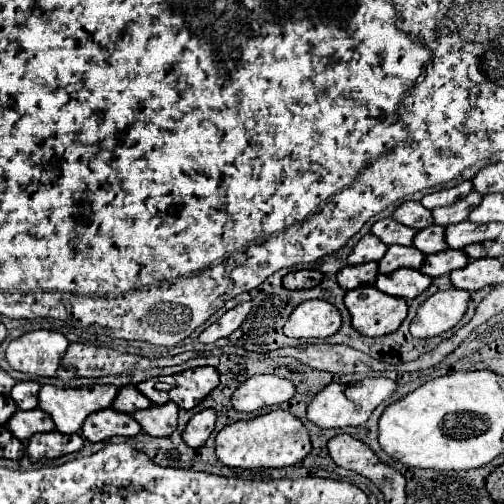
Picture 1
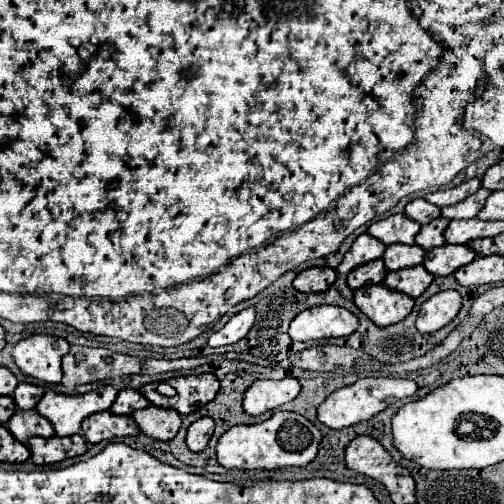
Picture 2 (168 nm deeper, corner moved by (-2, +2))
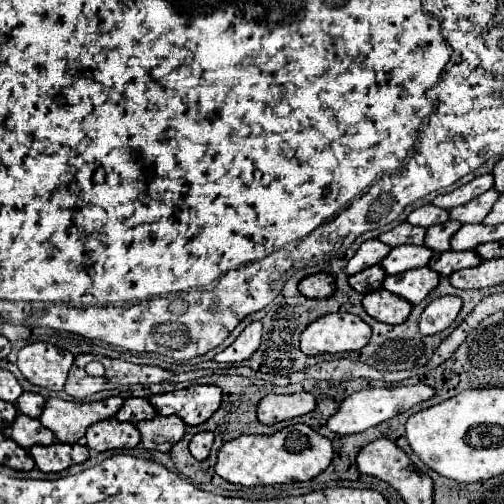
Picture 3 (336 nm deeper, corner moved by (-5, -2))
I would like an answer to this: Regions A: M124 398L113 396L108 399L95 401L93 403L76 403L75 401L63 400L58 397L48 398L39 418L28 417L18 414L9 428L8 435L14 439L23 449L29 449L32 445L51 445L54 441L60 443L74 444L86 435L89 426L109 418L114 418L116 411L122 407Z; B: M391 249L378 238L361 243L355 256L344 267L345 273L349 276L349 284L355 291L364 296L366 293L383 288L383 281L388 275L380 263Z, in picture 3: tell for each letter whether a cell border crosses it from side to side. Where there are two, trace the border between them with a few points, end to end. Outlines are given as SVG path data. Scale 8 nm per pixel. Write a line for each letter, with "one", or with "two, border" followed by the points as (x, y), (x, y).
A: two, border (38, 418), (52, 432), (55, 440)
B: two, border (379, 265), (372, 264), (349, 276)

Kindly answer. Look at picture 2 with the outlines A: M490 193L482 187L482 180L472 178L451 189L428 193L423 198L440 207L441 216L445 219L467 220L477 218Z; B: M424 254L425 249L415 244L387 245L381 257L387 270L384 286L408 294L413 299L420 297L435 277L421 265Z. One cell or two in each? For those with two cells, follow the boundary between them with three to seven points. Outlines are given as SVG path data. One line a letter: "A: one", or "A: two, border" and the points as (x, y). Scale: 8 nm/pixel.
A: two, border (481, 187), (458, 202), (440, 207)
B: two, border (420, 265), (416, 264), (411, 267), (387, 271)

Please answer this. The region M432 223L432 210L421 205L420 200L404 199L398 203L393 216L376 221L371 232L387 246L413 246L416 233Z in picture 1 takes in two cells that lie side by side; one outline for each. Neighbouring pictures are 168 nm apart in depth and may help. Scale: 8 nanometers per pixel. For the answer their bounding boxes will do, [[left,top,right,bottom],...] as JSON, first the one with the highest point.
[[393,199,433,232],[372,216,416,246]]

